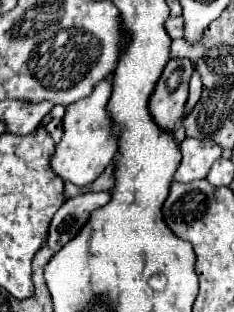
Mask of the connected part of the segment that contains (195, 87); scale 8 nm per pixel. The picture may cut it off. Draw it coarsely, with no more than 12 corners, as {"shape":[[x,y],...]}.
{"shape":[[194,71],[190,79],[190,97],[186,113],[190,113],[200,97],[202,81]]}

